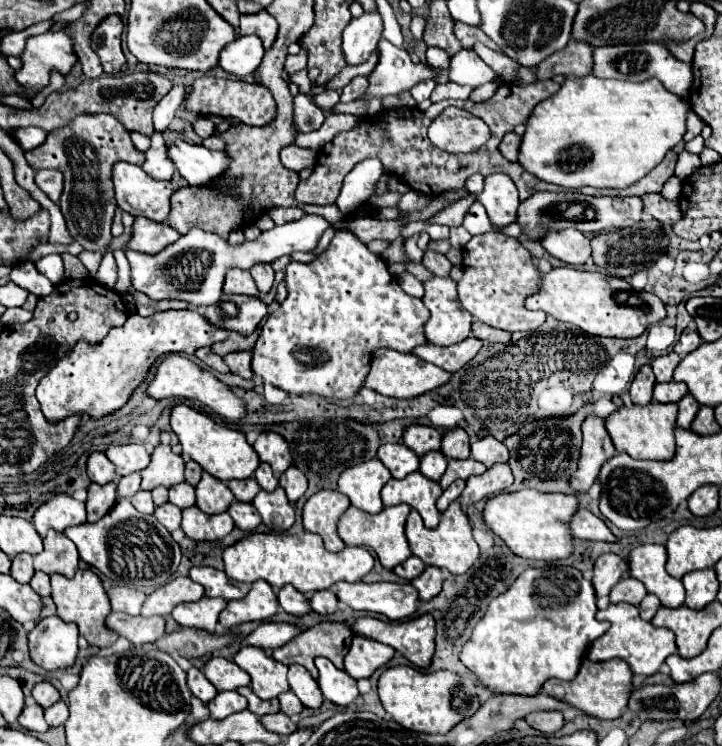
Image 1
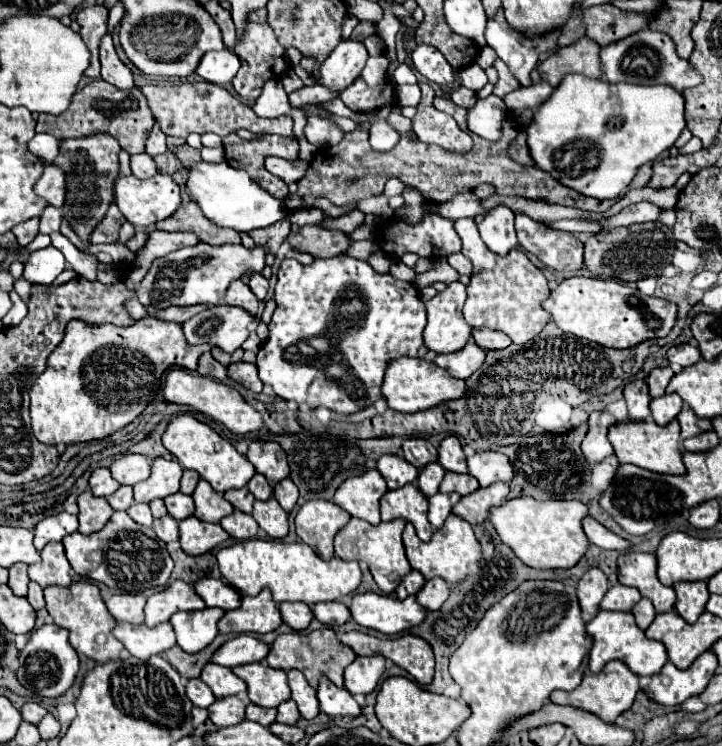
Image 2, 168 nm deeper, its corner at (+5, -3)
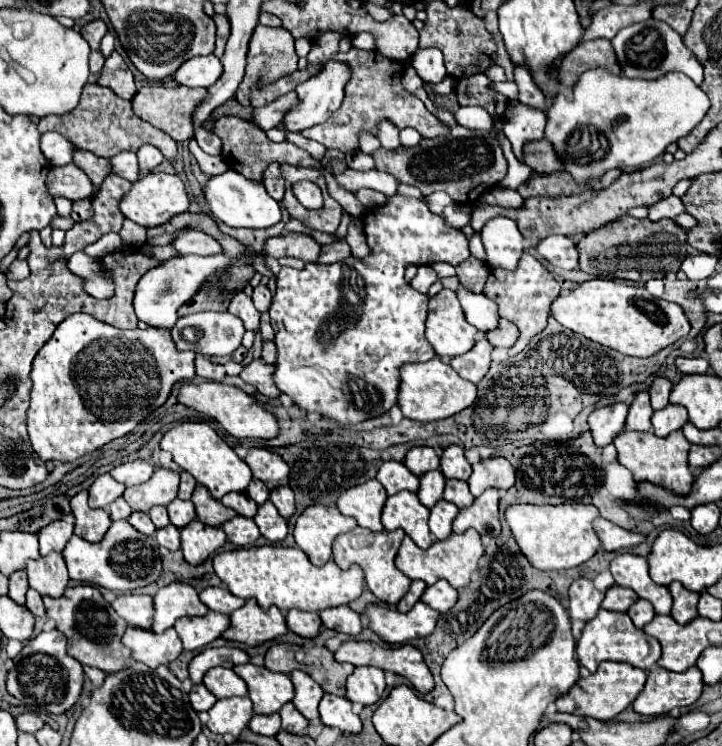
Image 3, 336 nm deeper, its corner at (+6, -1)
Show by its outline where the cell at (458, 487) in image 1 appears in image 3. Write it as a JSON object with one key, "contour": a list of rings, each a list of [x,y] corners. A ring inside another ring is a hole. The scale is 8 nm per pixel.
{"contour":[[[444,499],[438,505],[434,505],[434,509],[430,511],[430,533],[434,535],[436,541],[444,541],[450,537],[452,521],[456,515],[458,515],[458,507],[450,505]]]}

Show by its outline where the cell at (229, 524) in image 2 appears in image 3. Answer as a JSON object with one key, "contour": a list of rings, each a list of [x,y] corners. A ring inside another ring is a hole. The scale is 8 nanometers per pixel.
{"contour":[[[240,515],[226,521],[226,525],[222,525],[222,529],[224,529],[228,541],[232,541],[236,547],[250,547],[260,537],[256,523],[248,517],[240,517]]]}

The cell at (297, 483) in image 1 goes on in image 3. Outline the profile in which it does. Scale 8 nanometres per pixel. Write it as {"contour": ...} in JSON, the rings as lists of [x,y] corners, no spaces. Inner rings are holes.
{"contour":[[[282,487],[282,489],[274,489],[270,491],[270,501],[276,505],[278,513],[288,519],[294,515],[296,511],[296,505],[294,505],[294,493],[290,487]]]}

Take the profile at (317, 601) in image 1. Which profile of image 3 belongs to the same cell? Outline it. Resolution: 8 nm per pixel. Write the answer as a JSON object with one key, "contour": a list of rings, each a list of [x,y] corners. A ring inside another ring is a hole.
{"contour":[[[348,605],[338,607],[338,609],[324,609],[320,613],[320,619],[326,629],[346,633],[346,635],[358,635],[362,631],[360,625],[360,615],[352,611]]]}

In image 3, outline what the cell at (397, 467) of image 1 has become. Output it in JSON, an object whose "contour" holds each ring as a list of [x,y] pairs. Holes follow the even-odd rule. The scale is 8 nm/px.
{"contour":[[[398,461],[382,463],[376,479],[384,485],[388,495],[394,495],[394,493],[404,491],[404,489],[412,491],[412,493],[418,491],[418,477],[412,475],[408,471],[408,467],[404,463],[398,463]]]}

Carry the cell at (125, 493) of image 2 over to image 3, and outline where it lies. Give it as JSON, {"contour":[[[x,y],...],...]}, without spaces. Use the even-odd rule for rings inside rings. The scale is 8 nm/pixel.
{"contour":[[[120,497],[118,501],[114,501],[114,503],[108,507],[108,513],[110,513],[110,519],[112,519],[112,521],[118,521],[118,519],[128,519],[130,513],[132,513],[132,509],[130,509],[130,505],[126,505],[124,497]]]}

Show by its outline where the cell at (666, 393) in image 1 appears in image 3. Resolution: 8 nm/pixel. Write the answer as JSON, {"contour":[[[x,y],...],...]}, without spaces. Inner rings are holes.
{"contour":[[[668,405],[666,409],[656,411],[652,415],[652,427],[658,437],[668,437],[672,431],[682,429],[686,423],[688,423],[686,409],[682,409],[680,405]]]}

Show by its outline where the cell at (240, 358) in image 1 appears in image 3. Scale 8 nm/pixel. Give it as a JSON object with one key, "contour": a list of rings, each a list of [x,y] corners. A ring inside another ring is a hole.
{"contour":[[[252,361],[250,365],[244,367],[244,371],[240,373],[240,377],[246,383],[254,385],[262,395],[274,399],[274,397],[280,395],[280,389],[274,385],[272,373],[274,373],[274,365],[266,365],[264,361]]]}

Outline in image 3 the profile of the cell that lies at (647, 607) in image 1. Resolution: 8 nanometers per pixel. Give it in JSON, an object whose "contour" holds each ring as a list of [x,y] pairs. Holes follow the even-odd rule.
{"contour":[[[638,599],[630,609],[628,609],[628,615],[630,615],[630,619],[632,619],[632,623],[638,627],[638,629],[642,629],[646,623],[650,623],[652,619],[654,619],[654,607],[648,603],[648,601],[644,601],[644,599]]]}

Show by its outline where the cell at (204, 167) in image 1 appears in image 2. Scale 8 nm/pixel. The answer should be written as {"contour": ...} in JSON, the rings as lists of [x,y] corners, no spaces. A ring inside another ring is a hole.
{"contour":[[[197,161],[189,169],[187,177],[187,191],[197,201],[199,209],[207,219],[221,227],[231,227],[239,233],[249,233],[259,227],[267,227],[271,223],[277,223],[289,215],[289,209],[285,203],[279,203],[275,197],[267,195],[243,169],[233,169],[227,161],[223,163],[207,163]]]}

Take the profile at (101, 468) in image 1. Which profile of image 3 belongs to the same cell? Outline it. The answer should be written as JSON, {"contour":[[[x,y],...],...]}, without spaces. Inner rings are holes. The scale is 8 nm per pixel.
{"contour":[[[110,473],[100,475],[94,485],[90,487],[90,507],[94,509],[106,509],[112,501],[116,501],[118,497],[122,497],[124,493],[124,485],[114,481]]]}

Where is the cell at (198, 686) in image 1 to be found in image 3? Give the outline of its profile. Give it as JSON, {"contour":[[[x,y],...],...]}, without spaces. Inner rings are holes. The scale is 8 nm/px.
{"contour":[[[194,685],[190,691],[190,703],[194,711],[208,711],[216,703],[216,697],[204,685]]]}

